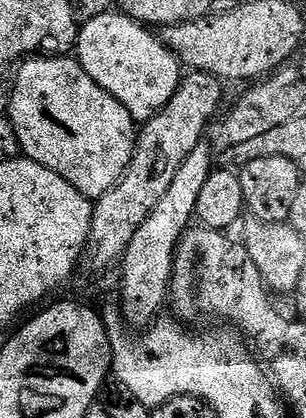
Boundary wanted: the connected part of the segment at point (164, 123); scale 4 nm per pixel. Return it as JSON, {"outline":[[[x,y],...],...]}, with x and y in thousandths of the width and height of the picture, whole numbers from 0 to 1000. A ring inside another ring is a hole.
{"outline":[[[614,172],[595,187],[569,232],[471,297],[464,318],[458,311],[458,330],[464,323],[474,335],[451,335],[438,349],[418,409],[405,419],[412,433],[435,433],[435,414],[474,414],[474,404],[487,404],[487,376],[513,376],[513,385],[500,385],[500,404],[539,404],[539,423],[565,423],[595,388],[654,344],[650,328],[663,309],[716,256],[729,208],[732,201],[712,184],[676,175]],[[539,385],[552,385],[552,395],[539,395]]]}

